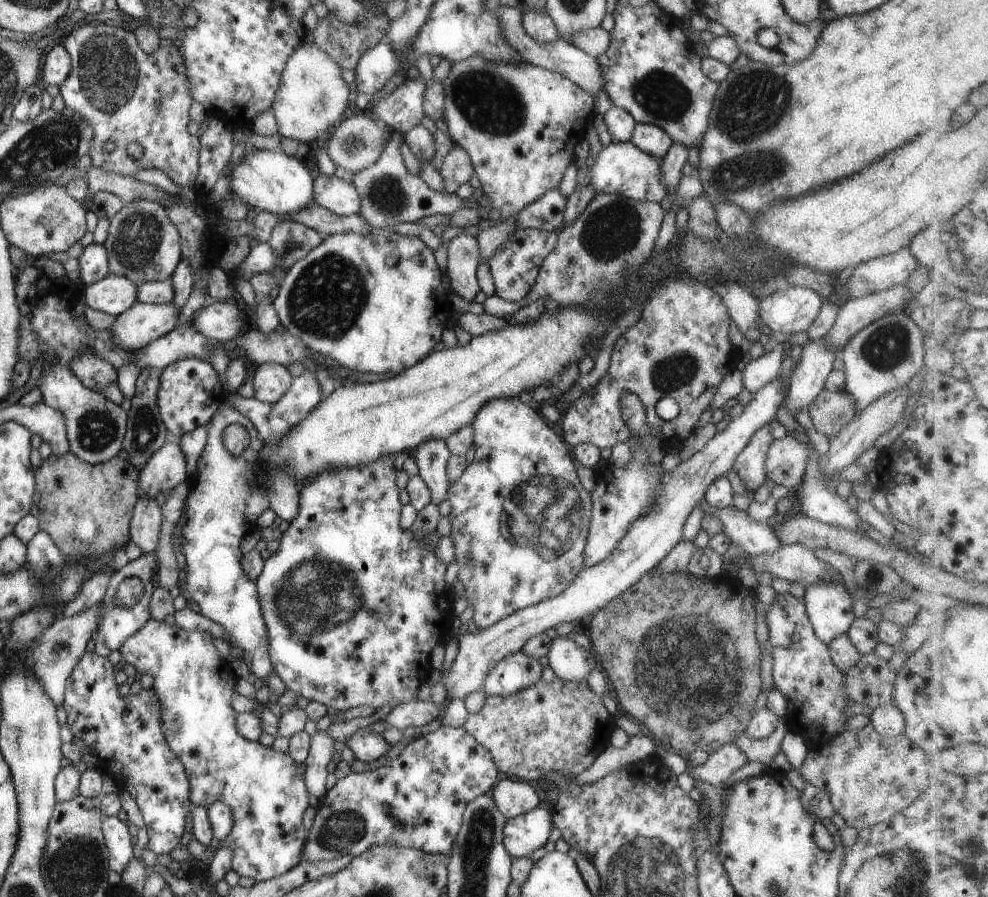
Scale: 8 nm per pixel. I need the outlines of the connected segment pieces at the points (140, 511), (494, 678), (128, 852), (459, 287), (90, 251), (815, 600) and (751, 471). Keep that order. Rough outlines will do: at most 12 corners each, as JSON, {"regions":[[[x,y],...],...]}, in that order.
{"regions":[[[139,498],[130,540],[143,553],[160,542],[162,510],[155,498]],[[520,649],[490,668],[482,689],[510,696],[538,684],[542,664]],[[104,816],[109,866],[122,874],[133,858],[134,830]],[[478,233],[454,236],[443,272],[460,298],[481,291]],[[91,243],[79,256],[79,284],[109,273],[105,244]],[[843,584],[808,586],[803,599],[816,636],[826,643],[854,622]],[[767,422],[733,464],[749,495],[768,482],[766,454],[772,444]]]}

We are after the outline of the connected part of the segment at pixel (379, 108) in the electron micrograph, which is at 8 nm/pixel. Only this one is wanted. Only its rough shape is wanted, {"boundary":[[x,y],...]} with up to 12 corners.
{"boundary":[[406,77],[365,113],[406,133],[426,117],[425,83]]}

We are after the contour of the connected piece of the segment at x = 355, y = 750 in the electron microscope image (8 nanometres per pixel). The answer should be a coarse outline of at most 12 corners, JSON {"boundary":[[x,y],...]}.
{"boundary":[[358,728],[345,744],[352,759],[374,762],[390,748],[382,733]]}

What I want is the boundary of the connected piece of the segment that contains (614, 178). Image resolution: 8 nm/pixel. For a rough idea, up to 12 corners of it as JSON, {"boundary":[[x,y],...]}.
{"boundary":[[630,140],[590,164],[597,193],[660,203],[662,158]]}

